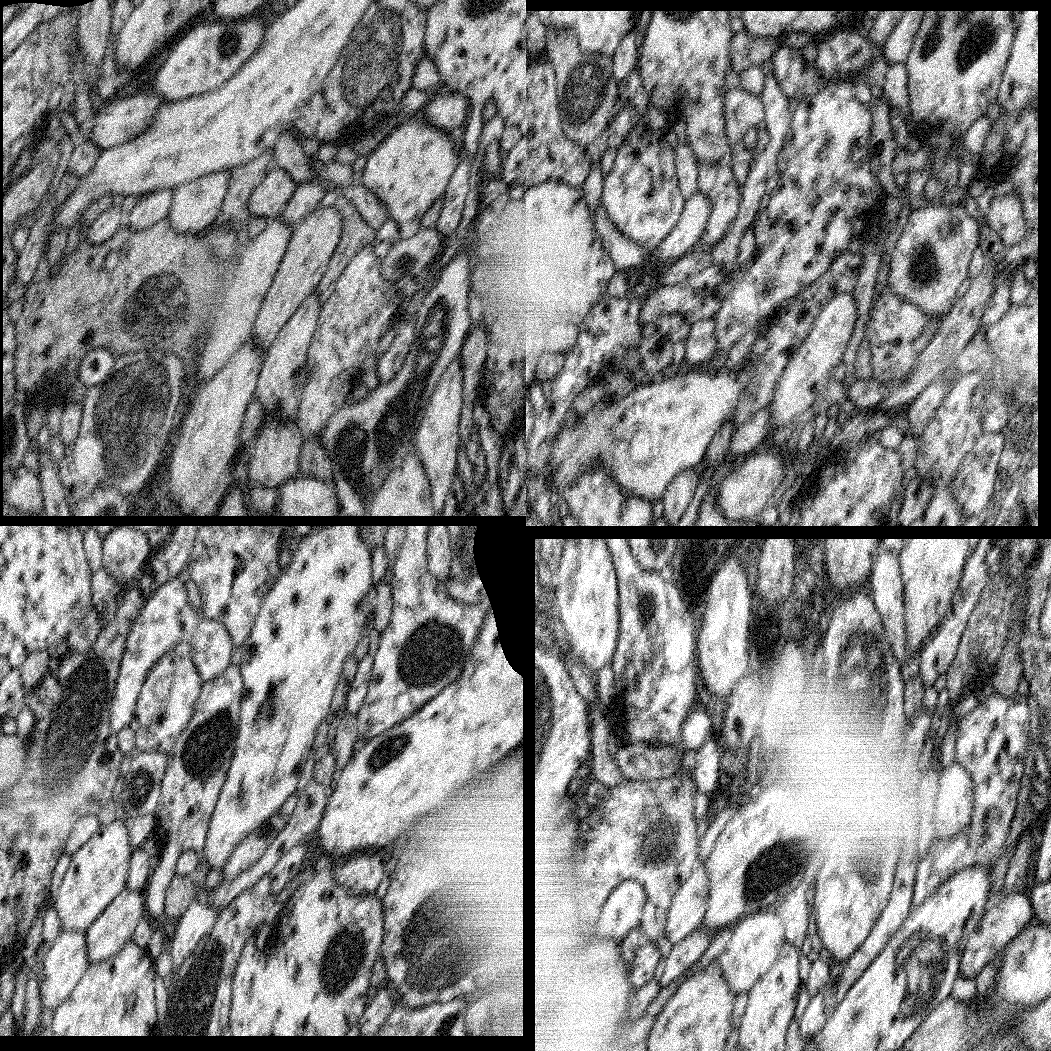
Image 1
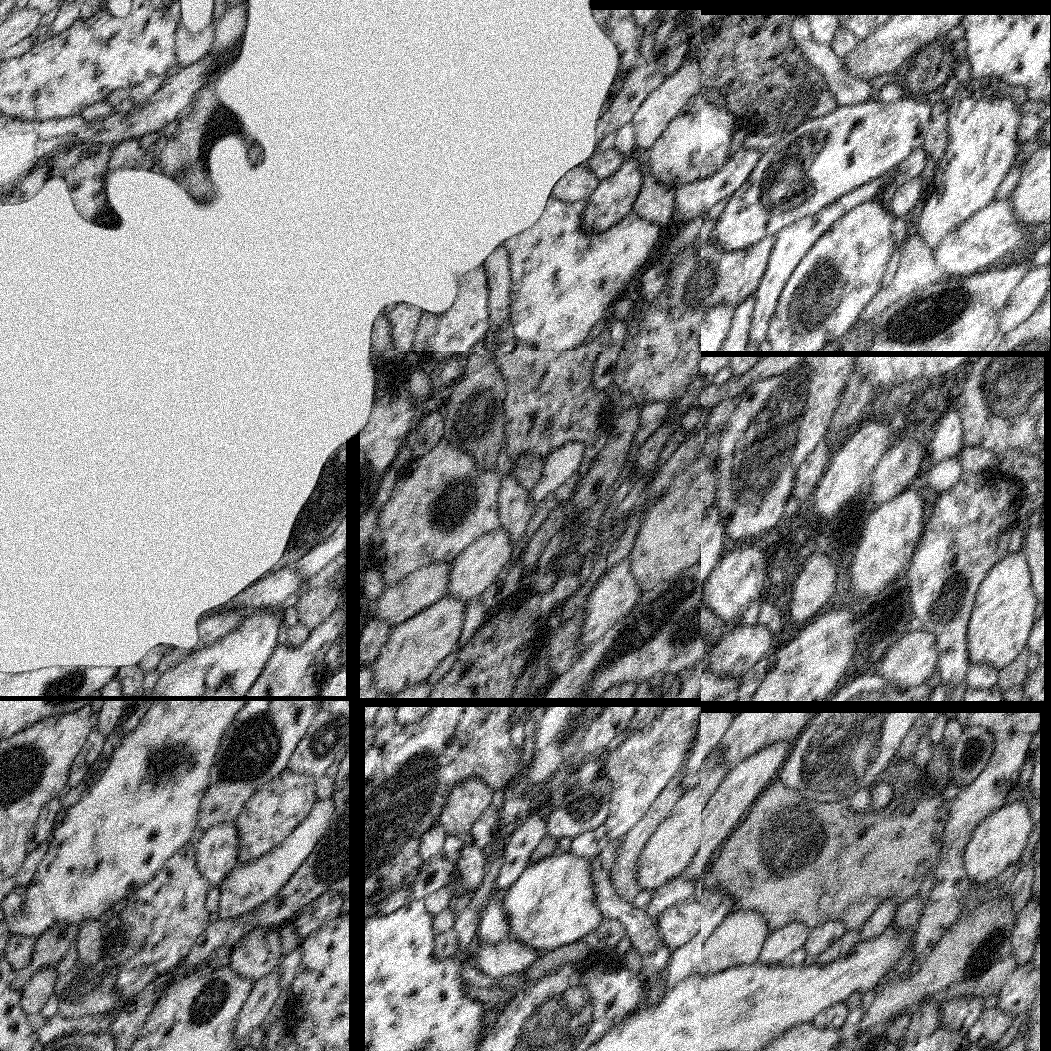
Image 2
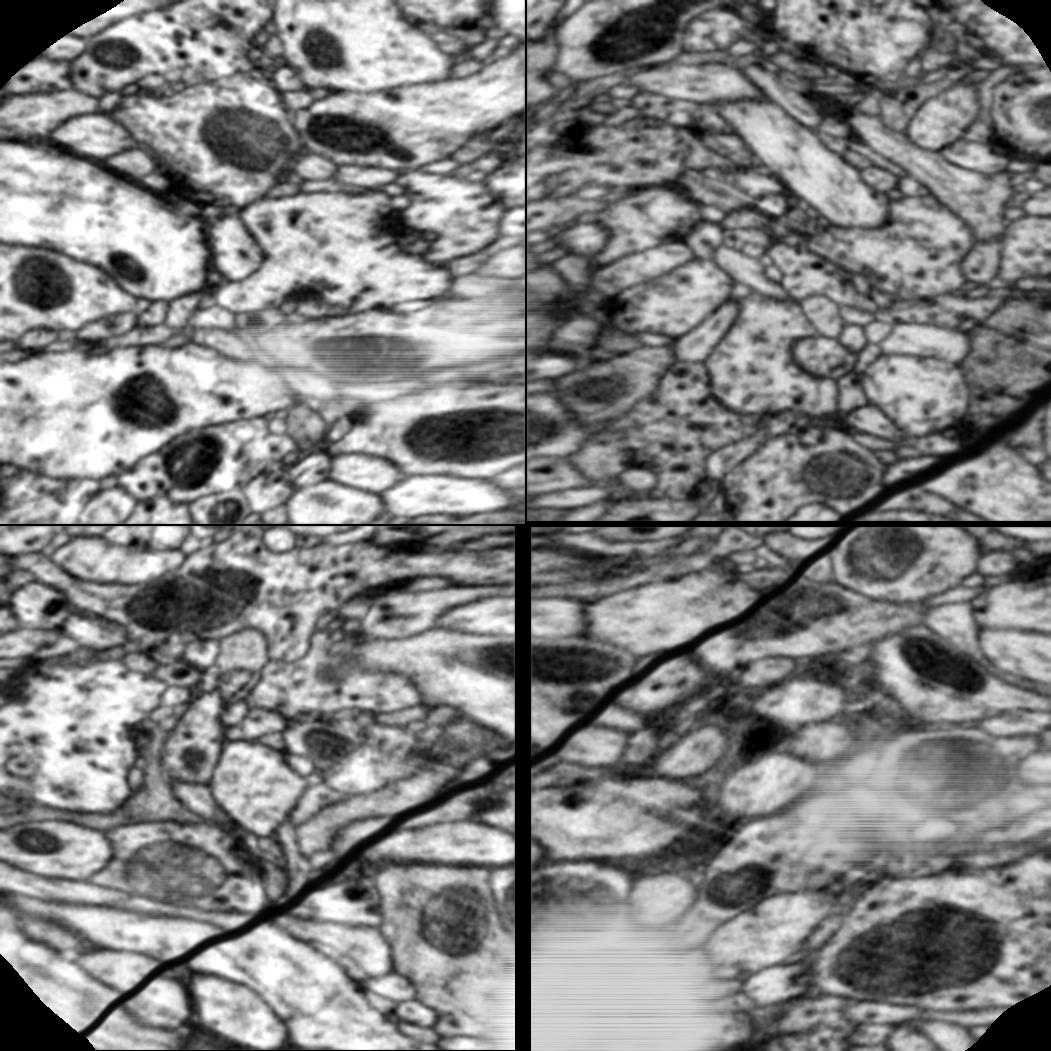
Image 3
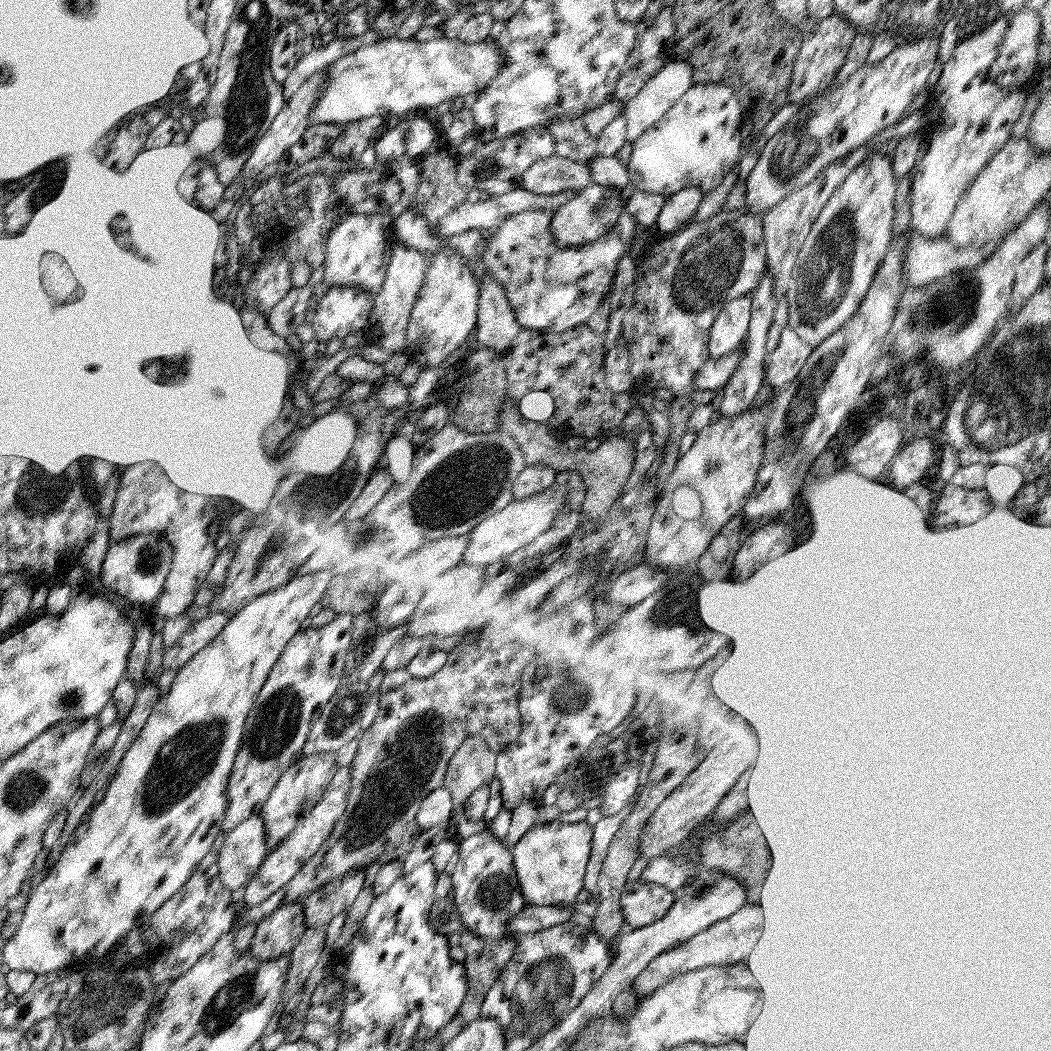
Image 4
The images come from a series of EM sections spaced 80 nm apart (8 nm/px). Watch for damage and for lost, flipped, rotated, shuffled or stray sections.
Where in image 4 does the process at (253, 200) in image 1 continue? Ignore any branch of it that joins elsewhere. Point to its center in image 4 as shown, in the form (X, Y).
(641, 903)

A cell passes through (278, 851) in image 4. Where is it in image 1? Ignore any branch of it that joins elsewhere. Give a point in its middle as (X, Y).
(166, 616)

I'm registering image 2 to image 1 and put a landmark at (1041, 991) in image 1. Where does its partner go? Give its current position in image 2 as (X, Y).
(695, 114)

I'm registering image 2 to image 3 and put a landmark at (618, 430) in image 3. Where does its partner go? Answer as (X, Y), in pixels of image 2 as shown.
(513, 437)

